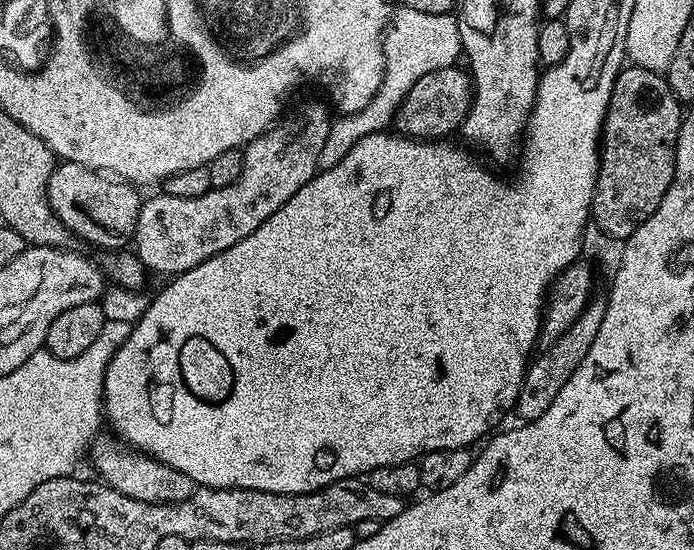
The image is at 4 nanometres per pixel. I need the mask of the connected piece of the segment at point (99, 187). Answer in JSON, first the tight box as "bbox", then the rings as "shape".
{"bbox":[48,162,142,250],"shape":[[[60,162],[48,179],[48,205],[77,241],[85,240],[96,248],[120,250],[136,234],[142,196],[133,185],[94,168]]]}

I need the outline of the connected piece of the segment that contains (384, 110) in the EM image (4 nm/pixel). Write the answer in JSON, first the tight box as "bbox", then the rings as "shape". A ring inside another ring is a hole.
{"bbox":[318,8,461,172],"shape":[[[400,8],[389,19],[388,26],[384,30],[384,77],[382,86],[374,94],[374,98],[367,108],[341,115],[333,119],[330,126],[330,134],[326,134],[326,142],[322,145],[322,154],[318,154],[318,169],[325,172],[354,147],[354,142],[366,138],[366,134],[383,132],[393,127],[396,112],[400,103],[406,98],[410,86],[422,78],[422,74],[430,74],[434,70],[451,68],[461,59],[460,46],[460,22],[452,14],[422,14],[422,10],[410,10]]]}

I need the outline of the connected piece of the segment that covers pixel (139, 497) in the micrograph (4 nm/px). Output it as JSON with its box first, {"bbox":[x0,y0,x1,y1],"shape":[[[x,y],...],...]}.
{"bbox":[90,435,194,504],"shape":[[[111,435],[103,436],[93,439],[90,456],[92,452],[92,464],[97,472],[95,475],[109,488],[126,494],[138,502],[151,504],[177,504],[192,497],[194,485],[186,474],[174,470],[174,466],[166,466],[153,456],[147,456],[145,452],[125,444],[119,438],[113,438]]]}

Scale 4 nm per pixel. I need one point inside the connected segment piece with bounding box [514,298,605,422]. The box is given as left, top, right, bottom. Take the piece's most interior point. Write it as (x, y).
(546, 375)

